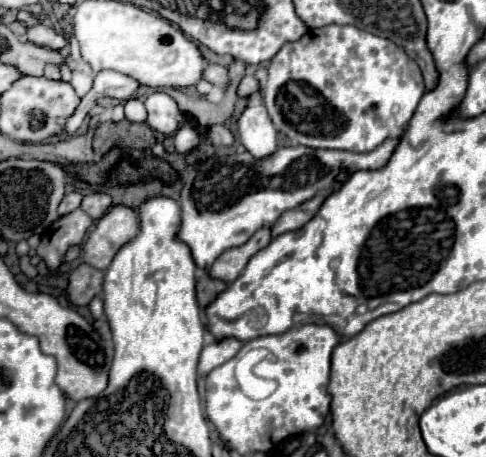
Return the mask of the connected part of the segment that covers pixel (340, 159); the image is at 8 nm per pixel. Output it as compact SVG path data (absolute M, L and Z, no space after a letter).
M390 138L366 154L288 146L276 150L264 160L252 158L250 152L208 158L188 168L180 196L182 224L176 238L190 246L198 268L210 268L224 250L244 244L258 228L264 224L274 224L284 210L296 208L320 190L334 190L338 186L334 178L342 166L350 172L376 170L388 162L396 144L398 138Z

